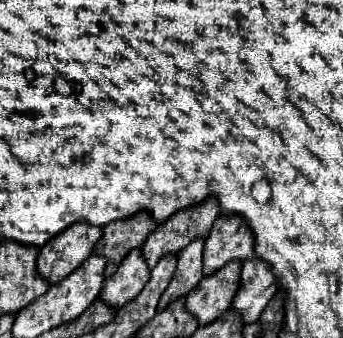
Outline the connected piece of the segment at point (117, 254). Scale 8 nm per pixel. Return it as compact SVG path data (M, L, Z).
M141 212L131 220L117 220L113 224L107 224L103 228L101 240L93 248L95 256L103 256L107 260L107 276L115 272L115 268L133 248L143 246L143 242L155 228L157 224L147 212Z

